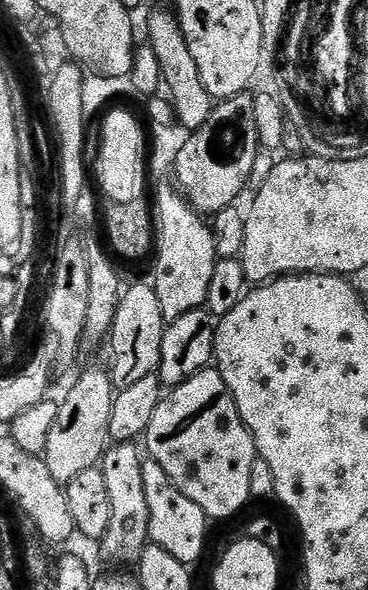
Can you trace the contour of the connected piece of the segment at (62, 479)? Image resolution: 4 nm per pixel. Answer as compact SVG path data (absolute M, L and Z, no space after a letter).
M93 367L87 370L73 385L69 393L57 407L55 423L47 438L44 451L47 471L55 475L61 486L75 479L83 471L98 468L110 444L109 428L111 427L111 407L115 390L110 372L105 368Z

